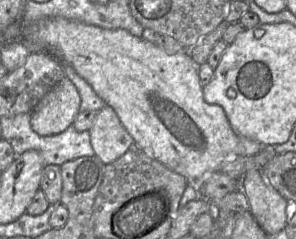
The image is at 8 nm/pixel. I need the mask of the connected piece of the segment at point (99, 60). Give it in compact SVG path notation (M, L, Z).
M62 17L45 18L30 26L22 22L18 24L22 31L17 40L23 41L30 52L48 53L63 65L70 65L106 105L115 110L135 144L169 169L184 176L189 184L198 187L208 174L220 171L225 160L233 154L252 156L265 148L260 142L238 135L223 107L205 101L198 65L188 48L183 52L167 54L156 44L135 37L124 29L104 29Z

